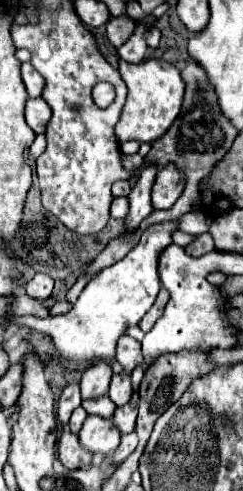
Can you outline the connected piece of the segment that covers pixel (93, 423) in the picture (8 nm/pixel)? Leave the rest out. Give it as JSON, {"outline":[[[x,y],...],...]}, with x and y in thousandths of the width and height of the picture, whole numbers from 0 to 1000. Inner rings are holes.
{"outline":[[[358,845],[333,878],[325,898],[374,923],[449,927],[490,910],[490,874],[457,853],[416,853],[399,845]]]}

